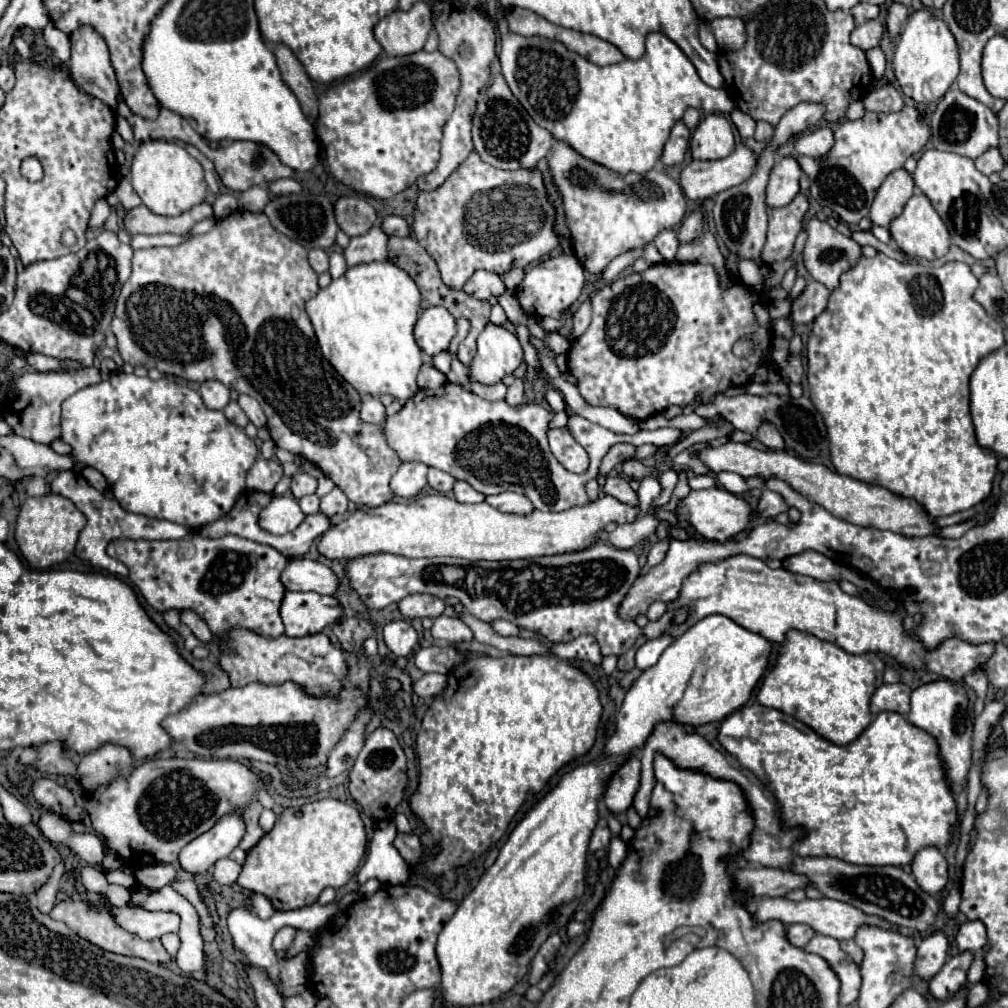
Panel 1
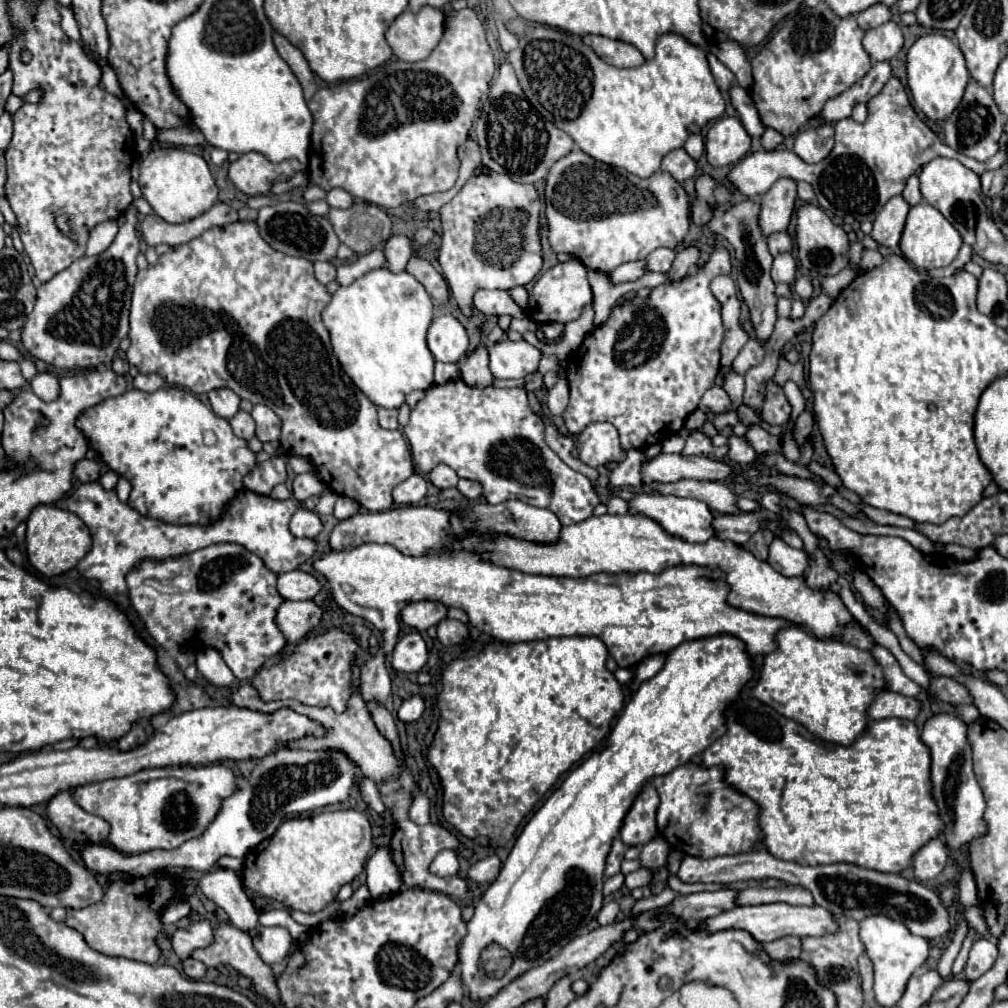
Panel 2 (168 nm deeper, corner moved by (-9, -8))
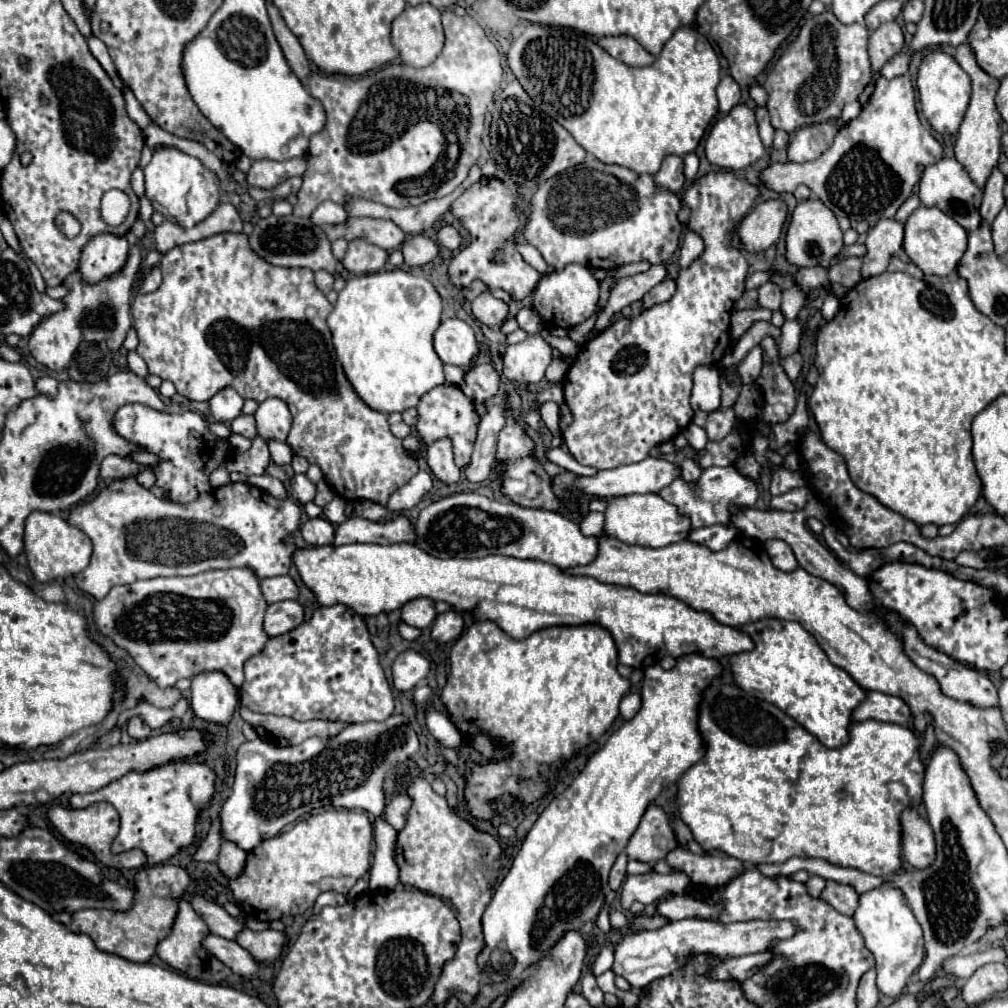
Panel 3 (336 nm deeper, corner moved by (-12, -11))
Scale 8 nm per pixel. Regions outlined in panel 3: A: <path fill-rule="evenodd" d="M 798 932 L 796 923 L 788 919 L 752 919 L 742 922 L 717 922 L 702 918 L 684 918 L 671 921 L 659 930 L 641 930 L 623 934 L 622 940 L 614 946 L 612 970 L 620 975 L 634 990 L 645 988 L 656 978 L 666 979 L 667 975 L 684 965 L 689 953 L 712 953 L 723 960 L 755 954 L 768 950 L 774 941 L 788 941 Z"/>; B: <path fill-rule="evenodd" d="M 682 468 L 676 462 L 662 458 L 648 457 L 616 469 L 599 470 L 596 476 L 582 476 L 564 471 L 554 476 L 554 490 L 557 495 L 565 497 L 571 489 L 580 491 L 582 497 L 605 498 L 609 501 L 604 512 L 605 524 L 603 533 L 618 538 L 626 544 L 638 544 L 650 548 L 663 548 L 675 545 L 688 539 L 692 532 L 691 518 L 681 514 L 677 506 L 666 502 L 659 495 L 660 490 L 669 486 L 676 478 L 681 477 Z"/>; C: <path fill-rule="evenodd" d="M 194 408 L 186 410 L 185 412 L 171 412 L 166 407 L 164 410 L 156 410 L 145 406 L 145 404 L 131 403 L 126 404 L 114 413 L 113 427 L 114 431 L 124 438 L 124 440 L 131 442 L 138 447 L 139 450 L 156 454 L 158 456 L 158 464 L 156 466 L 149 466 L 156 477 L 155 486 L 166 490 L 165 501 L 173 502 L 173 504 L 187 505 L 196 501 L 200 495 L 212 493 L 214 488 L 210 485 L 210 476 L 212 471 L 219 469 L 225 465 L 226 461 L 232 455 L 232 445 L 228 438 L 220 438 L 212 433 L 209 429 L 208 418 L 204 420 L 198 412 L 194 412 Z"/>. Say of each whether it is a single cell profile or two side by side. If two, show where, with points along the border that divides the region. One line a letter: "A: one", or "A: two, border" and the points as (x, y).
A: one
B: two, border (658, 494), (650, 492), (630, 493), (628, 495), (613, 496), (608, 500)
C: one

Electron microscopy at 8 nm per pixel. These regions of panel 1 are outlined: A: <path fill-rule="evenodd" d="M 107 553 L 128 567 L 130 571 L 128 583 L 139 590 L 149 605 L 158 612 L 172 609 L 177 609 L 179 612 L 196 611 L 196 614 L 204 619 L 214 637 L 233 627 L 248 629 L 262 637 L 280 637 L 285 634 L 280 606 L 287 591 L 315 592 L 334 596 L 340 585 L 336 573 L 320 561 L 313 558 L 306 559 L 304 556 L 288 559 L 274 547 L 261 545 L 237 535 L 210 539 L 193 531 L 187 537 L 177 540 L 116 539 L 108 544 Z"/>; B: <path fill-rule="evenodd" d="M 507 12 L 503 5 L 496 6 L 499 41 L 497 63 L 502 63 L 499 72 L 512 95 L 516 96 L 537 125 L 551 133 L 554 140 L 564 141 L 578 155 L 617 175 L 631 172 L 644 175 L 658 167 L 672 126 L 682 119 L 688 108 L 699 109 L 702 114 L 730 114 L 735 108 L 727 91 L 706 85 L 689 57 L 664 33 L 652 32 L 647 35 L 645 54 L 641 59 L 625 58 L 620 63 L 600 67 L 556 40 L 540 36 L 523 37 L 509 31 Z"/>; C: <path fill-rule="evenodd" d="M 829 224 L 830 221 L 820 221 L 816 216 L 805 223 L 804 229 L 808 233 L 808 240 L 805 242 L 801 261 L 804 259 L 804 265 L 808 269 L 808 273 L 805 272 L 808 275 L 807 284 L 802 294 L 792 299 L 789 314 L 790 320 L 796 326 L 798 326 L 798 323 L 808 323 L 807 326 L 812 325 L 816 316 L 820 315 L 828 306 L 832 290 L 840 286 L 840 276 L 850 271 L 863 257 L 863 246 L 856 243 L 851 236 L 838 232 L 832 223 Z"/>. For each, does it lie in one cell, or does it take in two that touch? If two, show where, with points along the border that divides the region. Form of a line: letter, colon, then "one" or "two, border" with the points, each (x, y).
A: two, border (291, 559), (280, 575), (280, 581), (287, 590)
B: one
C: two, border (808, 277), (810, 276), (819, 281), (830, 292)

